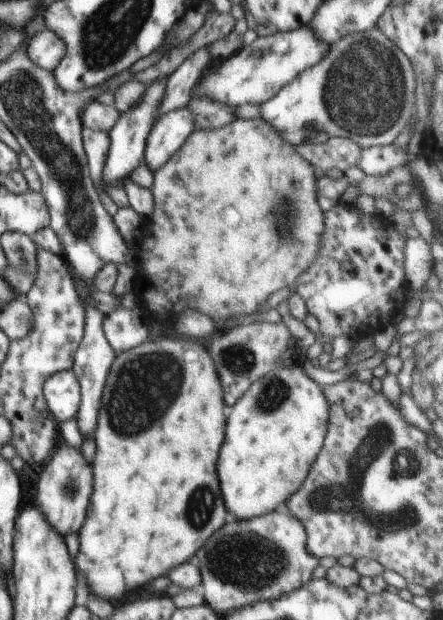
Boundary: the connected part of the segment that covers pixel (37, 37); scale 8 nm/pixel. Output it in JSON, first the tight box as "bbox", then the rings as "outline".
{"bbox":[28,28,65,72],"outline":[[[47,28],[36,32],[28,42],[28,58],[48,72],[53,72],[65,52],[62,39]]]}

